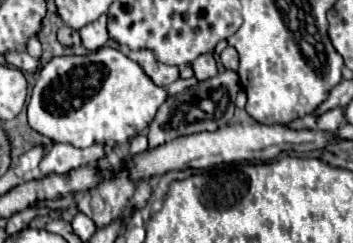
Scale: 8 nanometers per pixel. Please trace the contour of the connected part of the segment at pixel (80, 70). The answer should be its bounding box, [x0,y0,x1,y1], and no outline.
[28,46,166,148]

